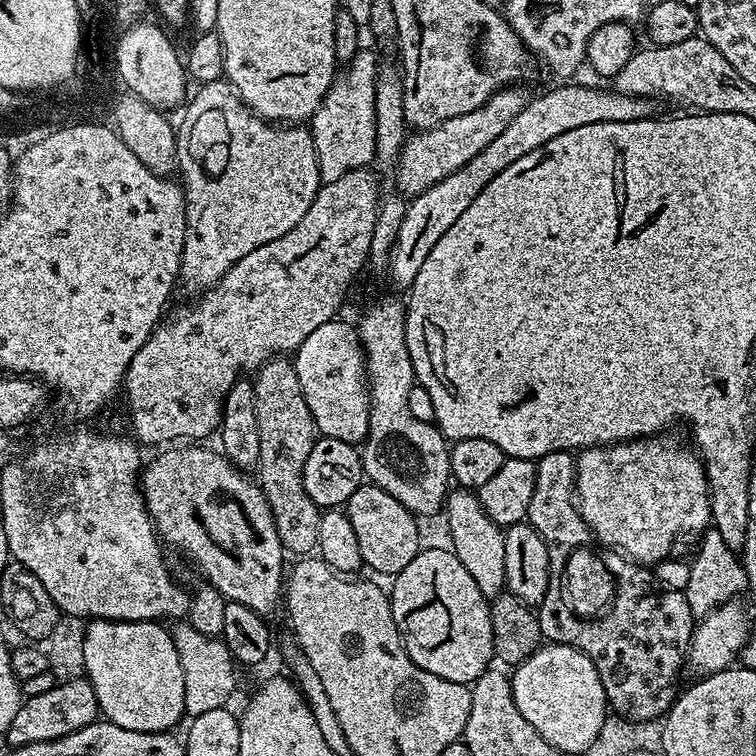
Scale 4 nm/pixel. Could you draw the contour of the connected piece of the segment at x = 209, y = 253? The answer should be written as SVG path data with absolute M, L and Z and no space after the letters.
M223 78L199 85L195 90L176 128L176 167L184 190L188 227L178 284L188 292L203 294L215 288L230 266L246 258L250 250L258 250L258 246L266 246L266 242L274 242L274 238L282 238L294 230L317 196L322 181L312 133L307 127L279 126L261 120L240 101L231 84Z

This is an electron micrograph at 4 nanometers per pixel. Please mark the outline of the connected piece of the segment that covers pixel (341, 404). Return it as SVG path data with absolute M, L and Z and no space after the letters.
M343 318L323 323L296 349L292 361L317 431L354 445L363 443L369 430L369 398L359 329Z

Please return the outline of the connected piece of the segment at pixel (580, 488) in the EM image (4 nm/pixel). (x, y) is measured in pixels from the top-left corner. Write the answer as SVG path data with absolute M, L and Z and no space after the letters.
M668 435L586 448L575 457L578 507L591 535L641 566L666 559L679 532L703 533L712 520L704 461L687 443Z

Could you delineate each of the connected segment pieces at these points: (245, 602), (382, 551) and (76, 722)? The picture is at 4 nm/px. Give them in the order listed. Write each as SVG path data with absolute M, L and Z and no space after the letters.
M196 442L189 443L187 446L168 446L163 449L163 451L165 450L165 452L162 453L161 456L154 457L153 460L149 462L149 464L147 461L146 467L143 469L142 472L142 491L144 493L144 504L148 508L148 516L154 521L154 531L157 537L159 537L159 539L163 541L163 543L167 545L167 547L169 544L170 547L177 548L177 550L180 552L185 552L185 554L188 555L189 558L192 559L194 563L196 563L197 570L200 571L202 575L204 575L201 577L203 577L203 579L207 581L207 583L214 585L214 587L216 587L220 591L220 593L222 593L225 601L233 600L234 602L242 602L242 606L250 606L250 610L254 610L256 613L258 613L259 616L265 618L271 617L270 614L272 611L275 610L276 603L278 603L279 600L281 603L282 589L285 587L286 584L286 564L284 568L284 556L286 557L286 549L284 543L282 543L281 540L278 538L278 530L274 526L274 518L272 517L272 511L270 510L270 506L266 502L264 492L262 491L262 489L260 489L260 485L259 483L257 483L255 479L247 480L247 478L244 477L247 475L245 475L245 473L241 471L241 469L236 468L235 465L233 465L231 461L227 459L227 457L225 457L223 454L217 451L215 447L213 447L214 449L204 447L208 446L201 446L199 443Z
M361 483L360 488L350 494L346 511L350 526L354 526L354 538L358 538L360 559L374 571L381 572L387 578L395 578L420 553L417 517L408 512L406 506L394 498L394 494L386 494L386 490L374 483Z
M86 678L65 679L46 690L46 694L34 694L21 703L18 714L12 716L6 739L12 748L20 748L23 744L62 738L66 734L74 734L86 726L97 723L100 715L100 703L91 682Z

